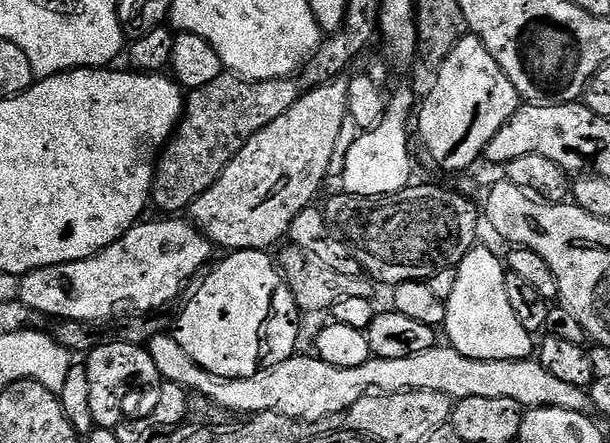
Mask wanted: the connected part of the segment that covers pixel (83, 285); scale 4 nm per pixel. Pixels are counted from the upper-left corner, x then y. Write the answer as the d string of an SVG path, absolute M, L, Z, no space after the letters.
M148 219L142 220L140 223L133 226L132 229L128 229L119 240L115 243L111 243L111 247L107 247L103 251L99 251L95 256L88 257L87 259L79 259L75 263L63 263L62 265L56 265L55 267L43 267L42 269L36 269L30 273L24 274L21 277L21 296L20 301L27 307L31 307L34 314L40 315L41 313L45 317L53 317L52 319L60 319L63 321L108 321L112 322L114 319L129 319L134 315L141 315L137 313L153 313L156 309L161 309L164 305L169 305L177 296L181 293L181 288L185 285L185 280L188 277L193 277L205 264L210 264L209 256L215 252L214 246L211 244L208 237L197 228L196 225L190 223L185 219L161 219L165 221L148 221Z

